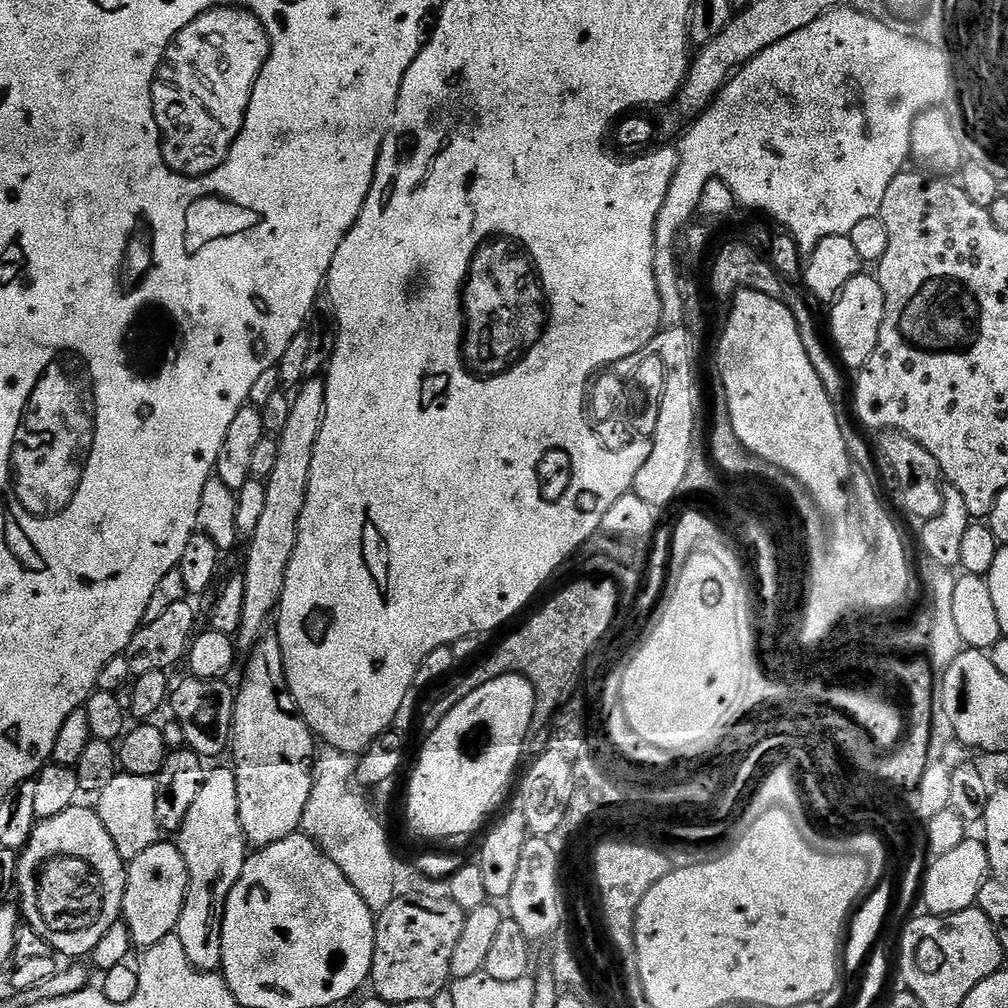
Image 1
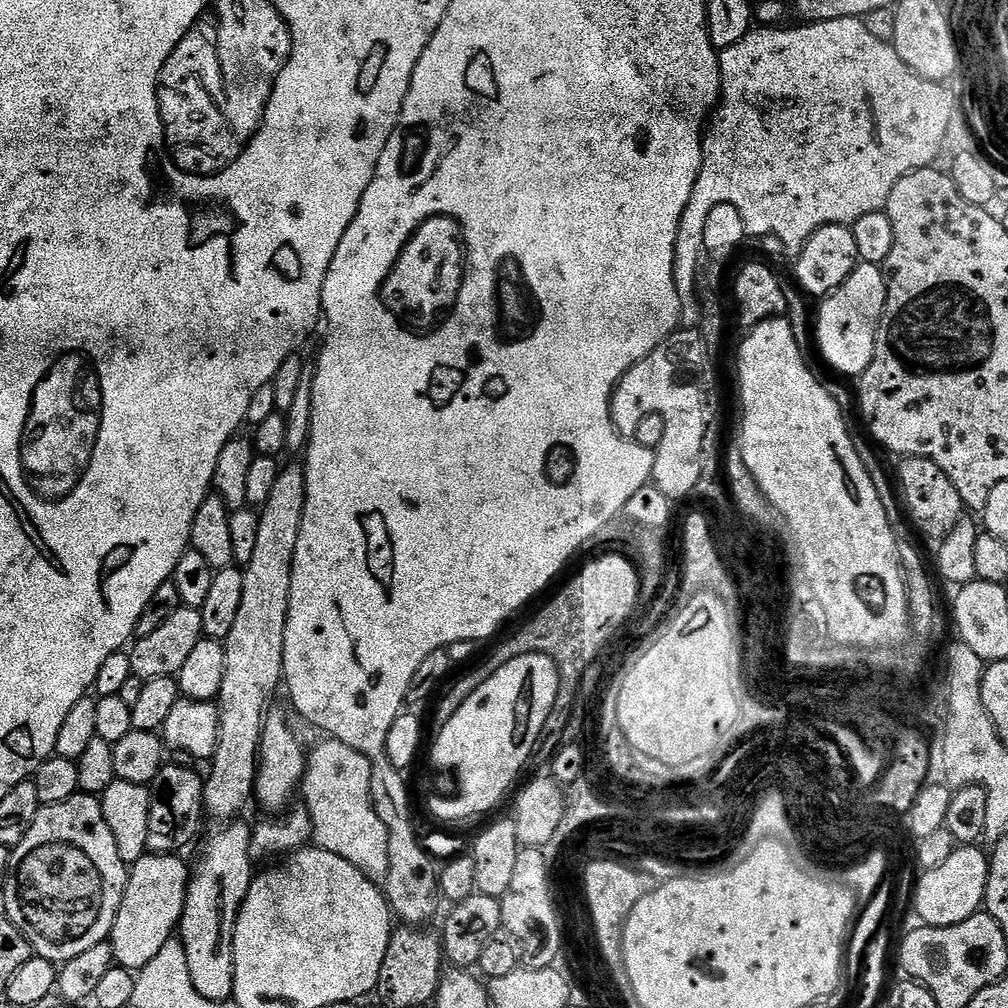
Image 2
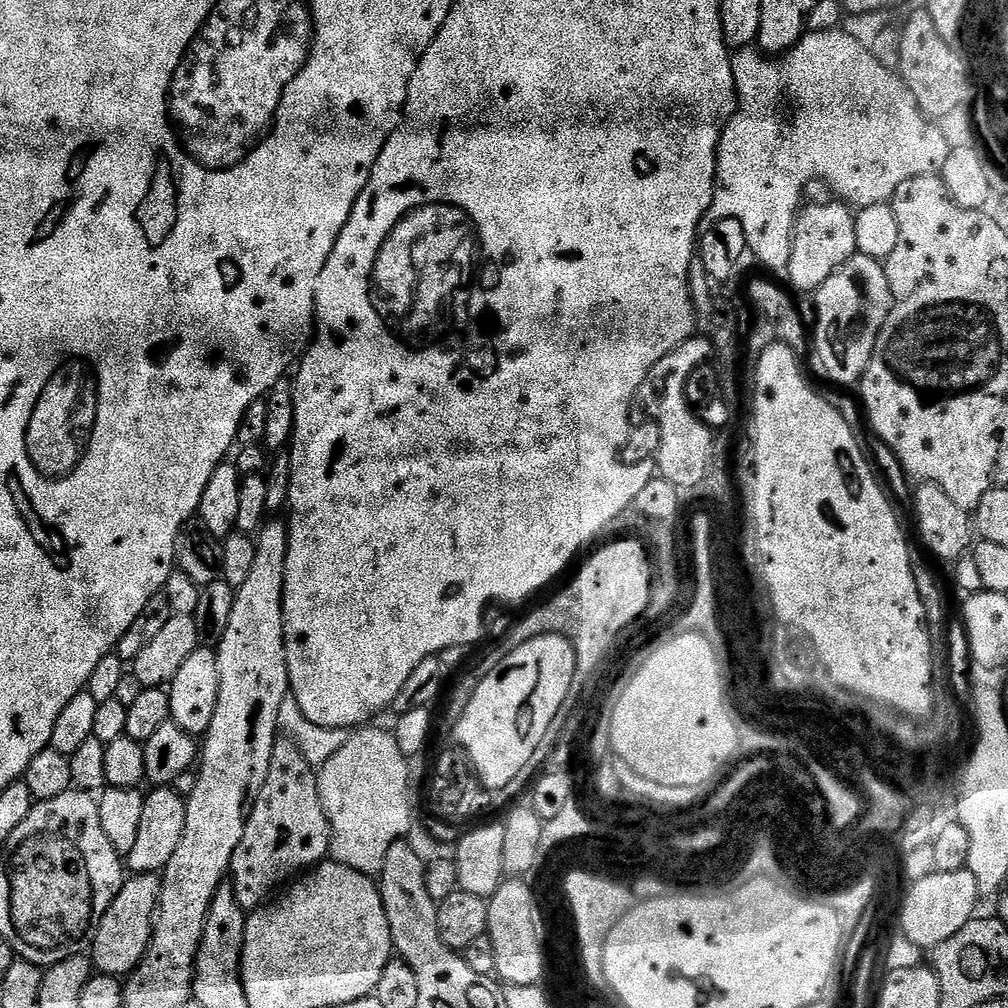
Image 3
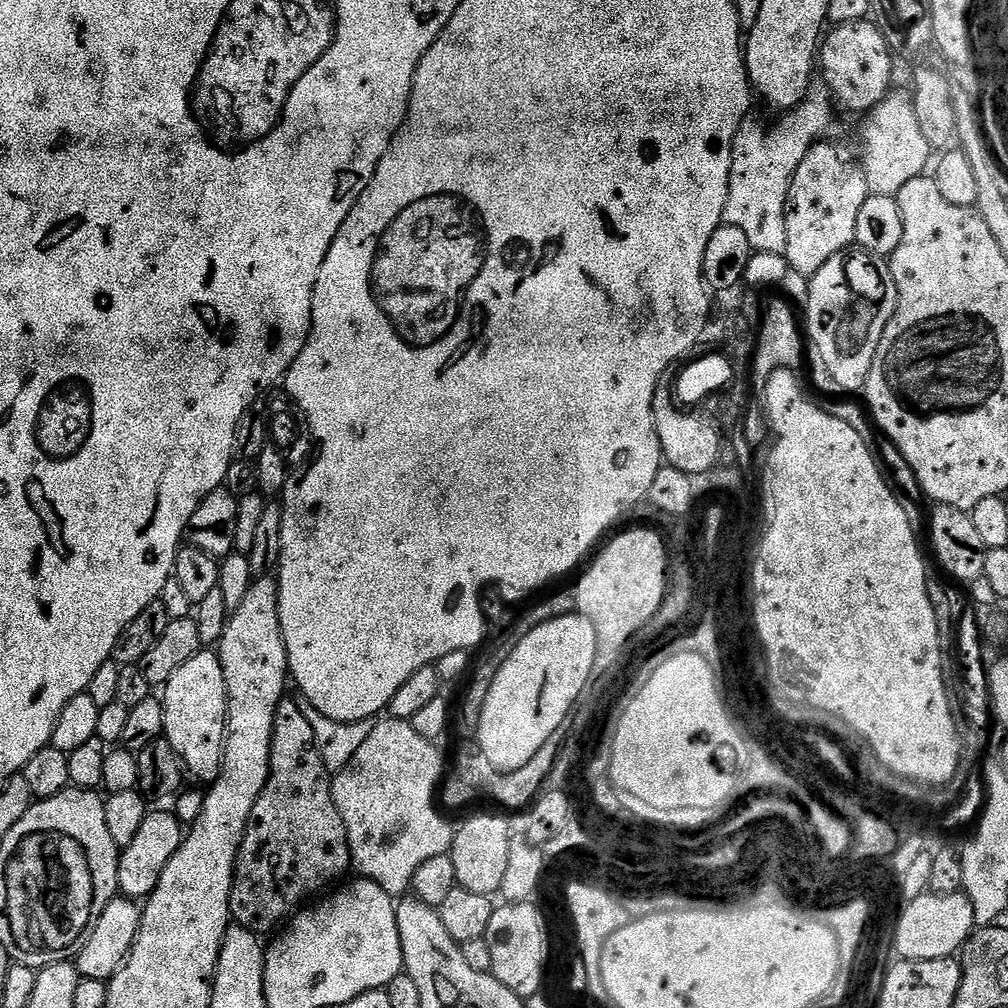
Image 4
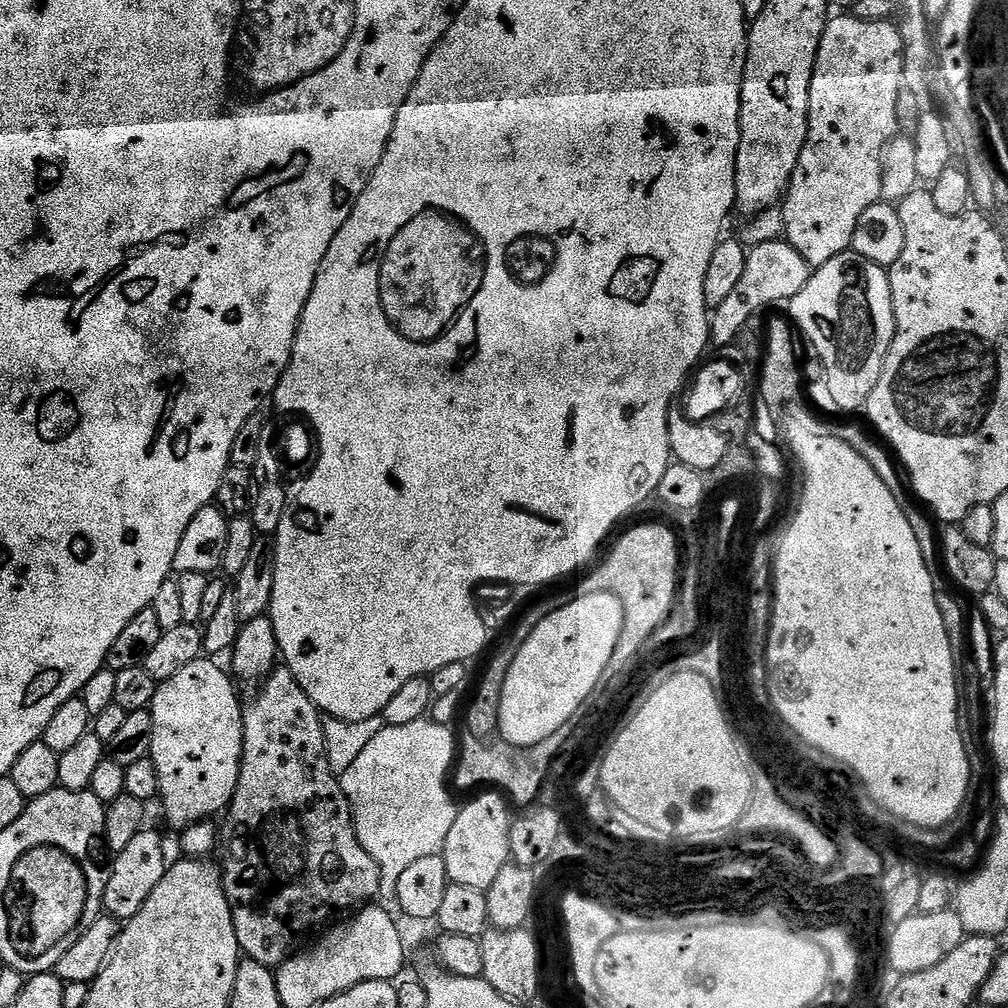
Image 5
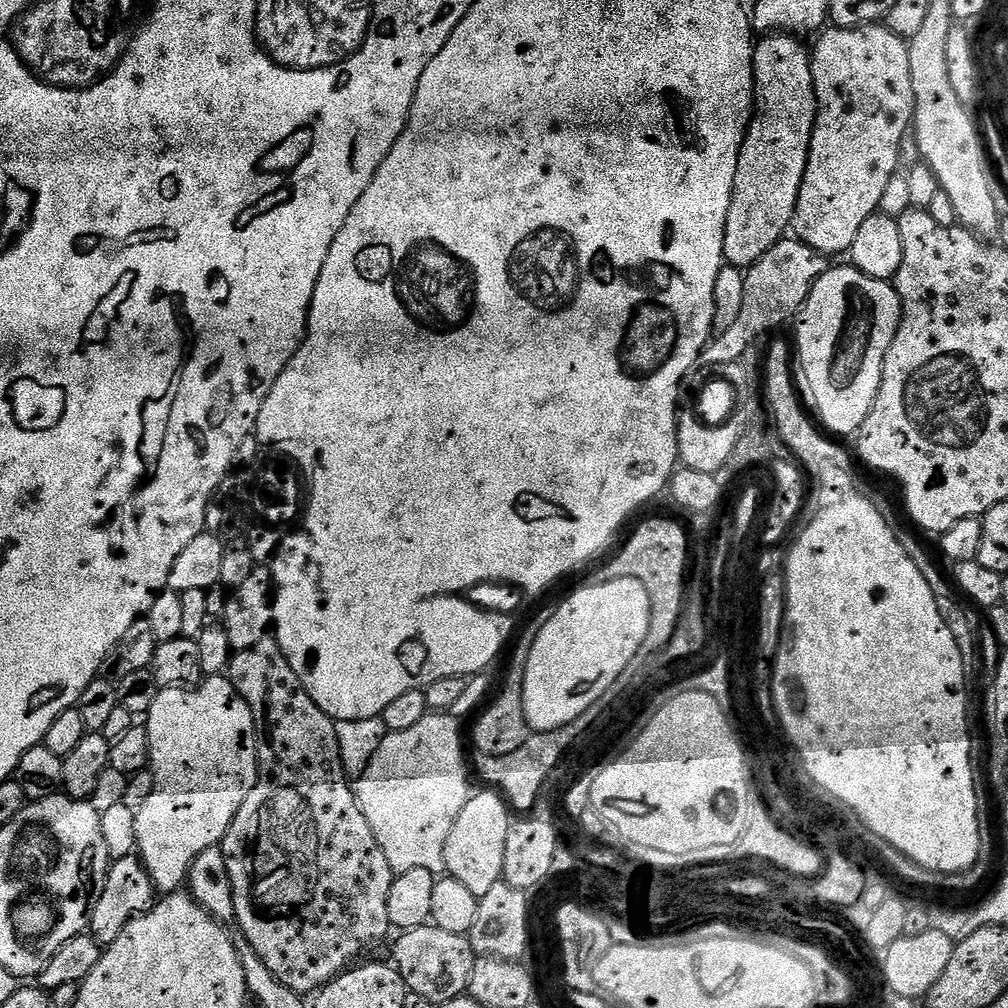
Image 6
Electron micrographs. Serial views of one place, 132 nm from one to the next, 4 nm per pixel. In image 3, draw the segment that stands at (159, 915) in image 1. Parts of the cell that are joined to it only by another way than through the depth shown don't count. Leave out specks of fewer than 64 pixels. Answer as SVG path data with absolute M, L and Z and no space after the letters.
M155 872L132 874L125 879L110 910L106 910L90 949L90 959L97 973L124 978L135 972L148 953L163 889L164 881Z

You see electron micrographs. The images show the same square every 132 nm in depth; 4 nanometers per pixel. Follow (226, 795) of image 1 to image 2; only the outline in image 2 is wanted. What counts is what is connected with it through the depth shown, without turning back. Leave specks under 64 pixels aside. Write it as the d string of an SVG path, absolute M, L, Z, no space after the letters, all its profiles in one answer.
M228 822L208 836L200 848L200 857L190 868L188 893L182 910L178 938L186 950L186 966L190 966L190 982L202 998L233 999L234 990L234 926L238 910L252 885L254 861L250 854L252 828L241 822Z

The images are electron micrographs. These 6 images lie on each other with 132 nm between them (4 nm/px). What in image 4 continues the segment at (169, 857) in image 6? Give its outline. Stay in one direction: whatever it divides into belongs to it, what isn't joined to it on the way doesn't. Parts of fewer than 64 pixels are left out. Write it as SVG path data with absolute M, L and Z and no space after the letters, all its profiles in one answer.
M202 650L190 658L163 685L164 705L163 739L174 746L180 755L185 773L201 785L211 785L218 778L224 761L224 735L228 733L228 695L226 674L222 674L222 662L212 650Z

